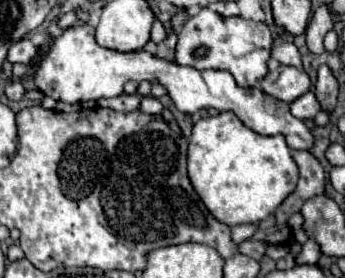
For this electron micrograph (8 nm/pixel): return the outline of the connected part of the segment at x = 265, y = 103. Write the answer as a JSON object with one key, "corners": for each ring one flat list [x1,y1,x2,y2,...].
{"corners":[[90,24,72,26,52,40,50,50,44,56,36,54,30,60,30,72,34,76,36,88,54,100,74,104,74,102,120,96,128,80,158,82,168,90,168,96,172,98,172,102,180,112,194,114,200,108,208,108,208,106,220,112,232,110,250,130,264,136,282,134,290,148,310,150,312,134,304,126,304,122,290,114,290,106,286,102,266,94,262,88,258,86,242,88,236,84,234,76,226,70,196,70,192,66,180,66,176,62,152,56,144,50,118,52,118,50,102,48,96,42,94,32,96,28]]}

